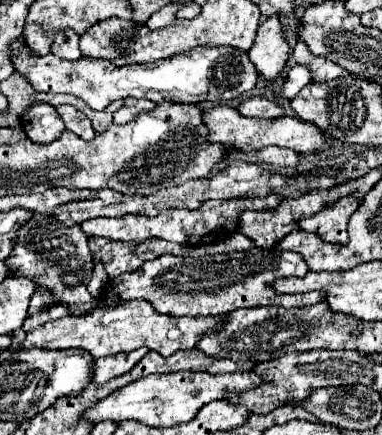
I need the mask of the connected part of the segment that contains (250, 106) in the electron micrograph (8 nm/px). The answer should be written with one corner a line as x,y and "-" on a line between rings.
248,97
238,105
238,111
244,117
264,117
264,119
276,119
284,115
284,107
276,101
264,99
264,97

